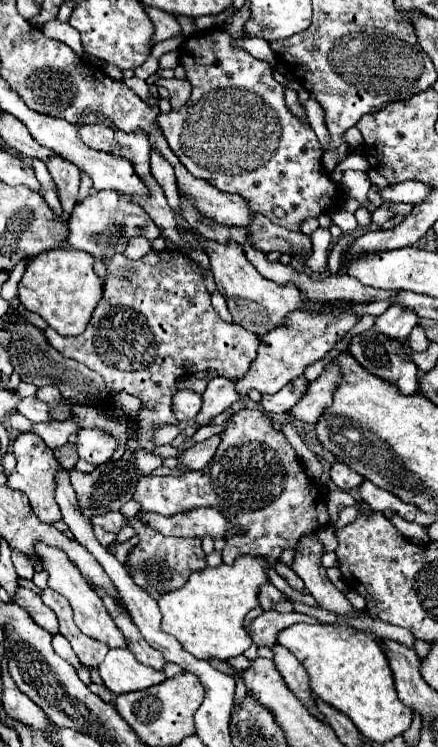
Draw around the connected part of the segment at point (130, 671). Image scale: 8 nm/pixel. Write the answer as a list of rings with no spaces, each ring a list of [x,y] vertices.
[[[128,648],[110,650],[104,658],[104,662],[98,666],[98,670],[100,670],[104,684],[114,694],[144,690],[148,686],[156,686],[156,684],[164,682],[164,678],[166,678],[166,674],[162,670],[154,670],[154,668],[138,662]]]

